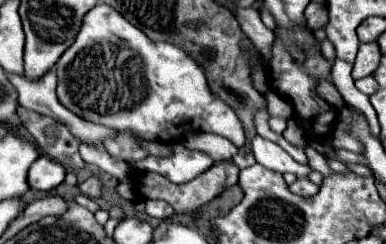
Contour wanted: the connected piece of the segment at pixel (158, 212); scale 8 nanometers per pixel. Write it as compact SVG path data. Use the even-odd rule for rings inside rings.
M146 201L146 213L150 217L156 217L156 219L170 219L174 215L174 209L166 203L166 201Z

